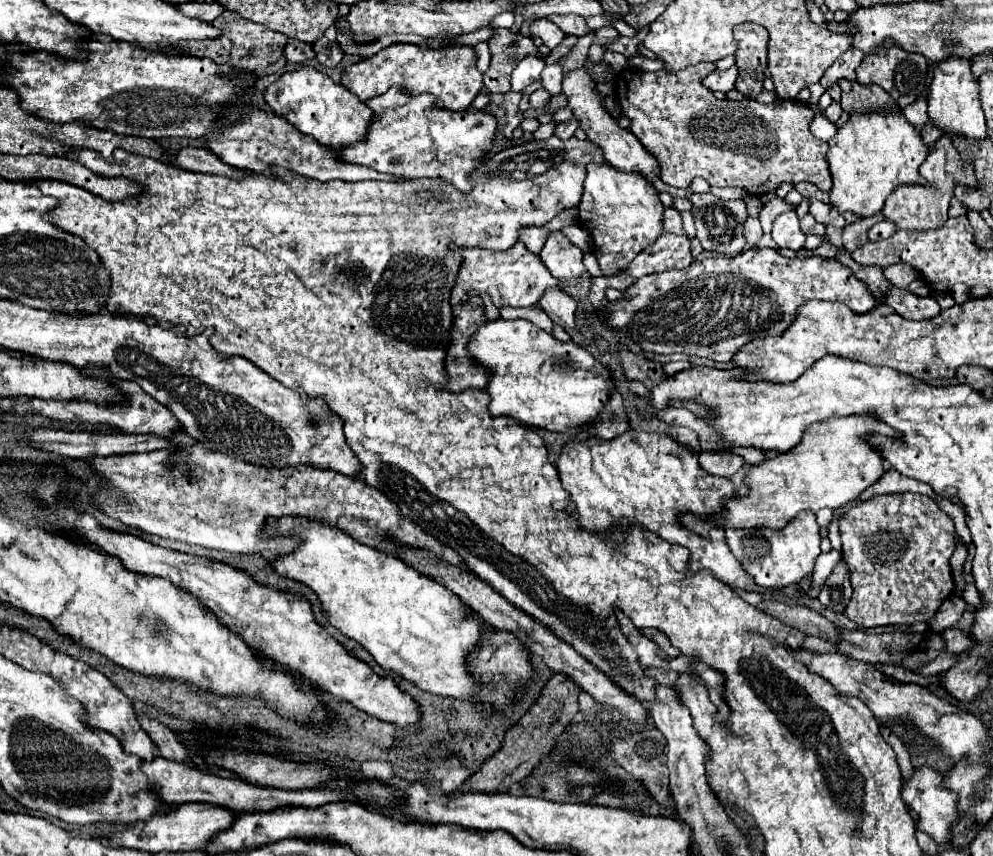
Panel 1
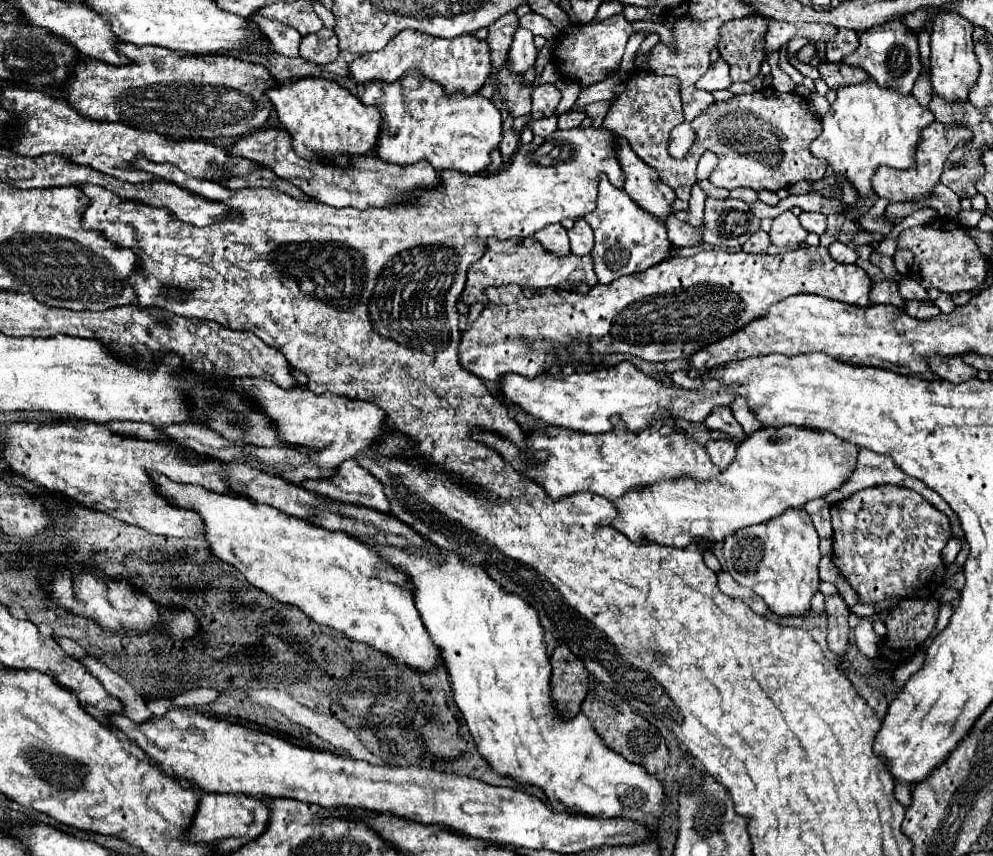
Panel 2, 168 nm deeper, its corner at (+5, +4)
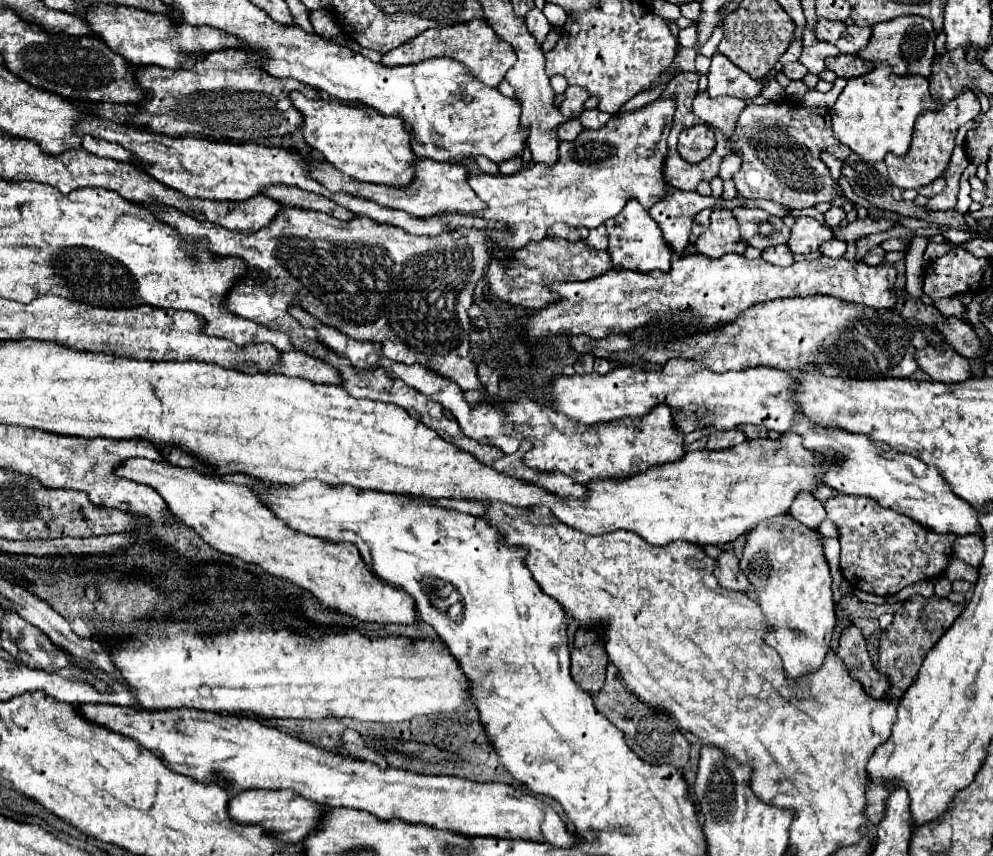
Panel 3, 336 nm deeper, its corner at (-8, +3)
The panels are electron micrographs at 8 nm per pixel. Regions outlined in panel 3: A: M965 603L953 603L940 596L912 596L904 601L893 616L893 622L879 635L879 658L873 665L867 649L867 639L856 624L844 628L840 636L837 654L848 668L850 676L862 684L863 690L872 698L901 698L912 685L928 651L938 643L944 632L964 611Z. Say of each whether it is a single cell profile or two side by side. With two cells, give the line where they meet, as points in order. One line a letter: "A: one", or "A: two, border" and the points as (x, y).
A: two, border (876, 666), (890, 681), (892, 687), (888, 691), (888, 695)

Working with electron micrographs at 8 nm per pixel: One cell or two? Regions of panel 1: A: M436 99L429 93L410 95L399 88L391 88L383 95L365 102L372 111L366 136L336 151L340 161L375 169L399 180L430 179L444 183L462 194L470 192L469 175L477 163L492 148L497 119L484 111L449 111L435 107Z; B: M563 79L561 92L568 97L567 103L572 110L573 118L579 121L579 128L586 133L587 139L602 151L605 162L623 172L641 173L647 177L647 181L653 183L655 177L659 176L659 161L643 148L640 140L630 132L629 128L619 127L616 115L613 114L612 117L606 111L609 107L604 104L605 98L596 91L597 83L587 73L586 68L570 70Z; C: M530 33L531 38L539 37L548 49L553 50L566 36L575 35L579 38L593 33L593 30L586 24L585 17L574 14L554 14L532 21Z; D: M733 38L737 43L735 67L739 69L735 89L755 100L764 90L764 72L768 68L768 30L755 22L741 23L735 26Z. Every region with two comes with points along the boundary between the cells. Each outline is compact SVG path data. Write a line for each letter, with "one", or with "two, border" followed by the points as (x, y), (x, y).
A: one
B: one
C: two, border (547, 18), (557, 26), (567, 35)
D: one

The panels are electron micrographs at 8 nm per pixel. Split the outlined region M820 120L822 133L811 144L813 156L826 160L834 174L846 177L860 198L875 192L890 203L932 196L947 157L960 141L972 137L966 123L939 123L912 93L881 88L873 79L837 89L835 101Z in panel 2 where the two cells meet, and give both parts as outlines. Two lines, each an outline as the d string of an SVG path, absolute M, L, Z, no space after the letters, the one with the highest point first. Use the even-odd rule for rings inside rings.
M873 79L837 89L835 101L820 117L822 133L811 144L811 152L826 160L830 170L846 177L860 198L872 192L872 177L881 166L907 170L915 166L915 151L921 131L935 122L930 109L922 107L912 93L881 88Z
M935 121L921 131L921 138L915 151L915 166L907 170L898 170L886 166L876 169L872 177L873 192L890 203L913 201L932 196L933 189L940 182L945 161L960 141L967 142L972 137L972 130L966 123L939 123Z

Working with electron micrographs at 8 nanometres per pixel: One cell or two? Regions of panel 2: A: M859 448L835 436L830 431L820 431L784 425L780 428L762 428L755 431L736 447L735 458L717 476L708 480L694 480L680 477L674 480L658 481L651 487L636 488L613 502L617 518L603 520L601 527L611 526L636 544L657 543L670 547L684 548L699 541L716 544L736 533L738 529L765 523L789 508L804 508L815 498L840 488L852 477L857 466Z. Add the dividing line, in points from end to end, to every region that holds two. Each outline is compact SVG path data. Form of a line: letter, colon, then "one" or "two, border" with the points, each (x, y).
A: one

